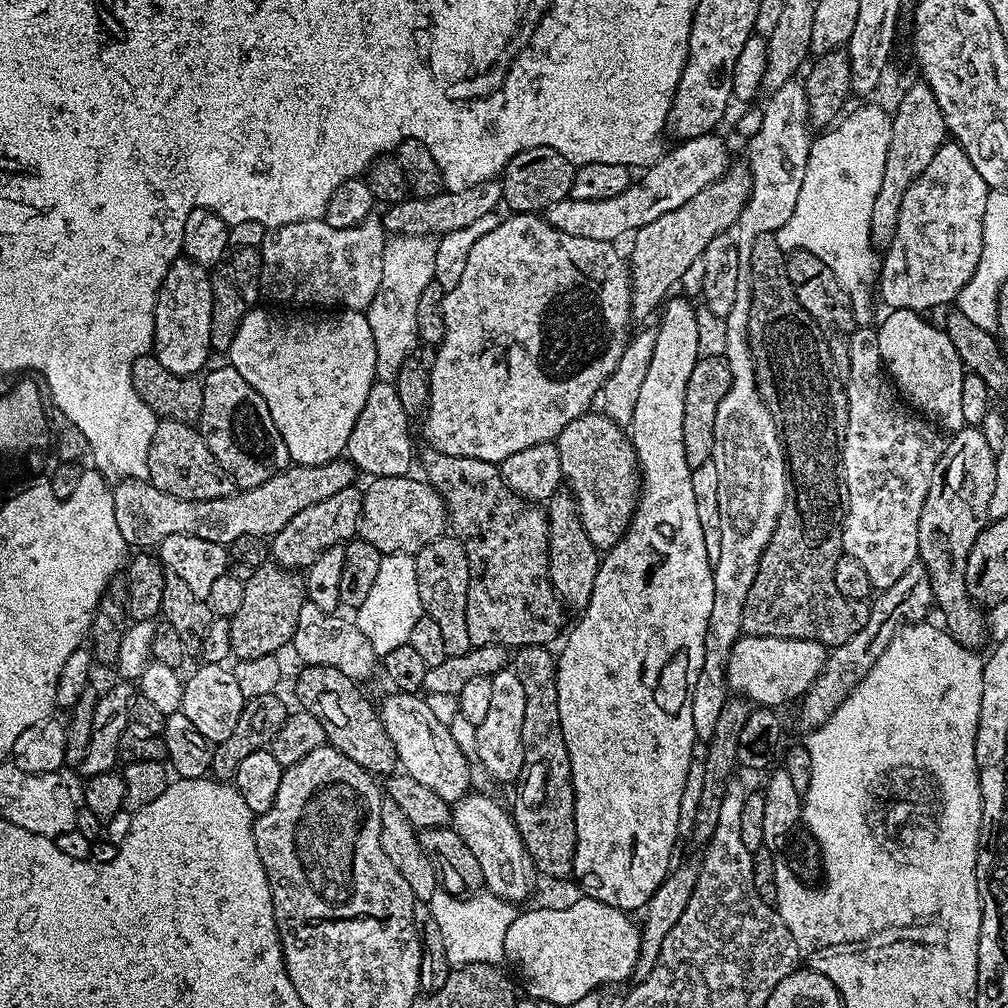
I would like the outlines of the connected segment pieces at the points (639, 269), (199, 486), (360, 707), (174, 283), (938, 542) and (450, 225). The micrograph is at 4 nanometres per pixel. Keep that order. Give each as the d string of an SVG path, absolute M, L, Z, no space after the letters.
M733 163L728 172L718 178L706 190L694 194L686 206L662 214L658 222L642 226L631 237L632 260L630 256L630 275L632 278L632 319L639 322L655 313L665 303L668 291L691 270L697 267L706 246L718 234L729 231L737 223L752 193L752 175L747 163Z
M161 419L154 430L148 455L148 483L183 500L221 500L237 491L235 482L218 466L210 446L193 425Z
M334 666L301 667L300 677L296 680L296 696L300 699L299 707L309 712L322 724L327 743L337 748L350 762L358 762L373 774L392 774L397 771L398 761L394 742L390 742L390 734L386 734L386 726L382 726L377 705L368 701L357 681L346 678L342 670L334 670Z
M178 258L166 270L166 278L162 278L162 286L156 295L156 309L154 318L154 355L166 370L170 370L175 376L195 377L196 371L207 362L212 352L210 346L210 314L212 313L212 278L209 269L204 268L198 262L187 258Z
M965 426L951 433L944 446L944 455L938 466L934 466L934 478L930 478L930 490L918 522L919 563L926 573L927 583L932 583L937 606L944 611L943 623L961 647L971 650L979 649L984 636L986 640L986 616L981 605L968 595L964 563L978 534L989 523L988 511L996 492L996 472L998 456L990 450L979 427Z
M499 179L478 182L455 190L442 190L428 199L410 196L402 203L389 205L380 221L385 231L393 235L424 236L429 234L443 235L445 232L462 230L478 218L497 211L504 198L504 185Z

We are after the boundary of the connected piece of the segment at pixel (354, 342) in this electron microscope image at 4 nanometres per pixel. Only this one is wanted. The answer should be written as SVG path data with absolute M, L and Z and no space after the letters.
M252 306L245 311L238 334L234 334L234 342L228 347L227 363L262 394L262 402L266 402L266 410L270 410L270 418L274 418L282 442L286 442L288 459L293 465L322 466L341 459L348 447L350 430L354 430L354 422L358 422L358 414L362 414L362 406L366 406L366 394L370 394L372 385L377 383L374 334L370 334L367 315L324 310L321 316L315 316L312 310L267 312L260 307Z

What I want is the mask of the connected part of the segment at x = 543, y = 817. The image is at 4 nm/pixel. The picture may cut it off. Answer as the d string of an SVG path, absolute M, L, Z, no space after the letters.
M531 644L519 649L514 656L514 671L522 690L526 690L526 718L522 718L522 750L524 768L515 785L516 801L510 804L512 820L518 826L518 834L528 847L528 855L537 873L545 872L556 880L572 876L572 863L576 853L576 819L574 818L574 786L570 758L566 750L566 738L562 738L562 726L558 718L558 682L556 681L557 657L548 653L543 644Z

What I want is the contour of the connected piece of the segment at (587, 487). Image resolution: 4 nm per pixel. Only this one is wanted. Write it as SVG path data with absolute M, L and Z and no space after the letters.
M589 410L559 432L554 443L562 460L563 483L576 500L590 542L594 542L597 550L613 548L628 531L642 487L631 439L609 416L599 410Z

